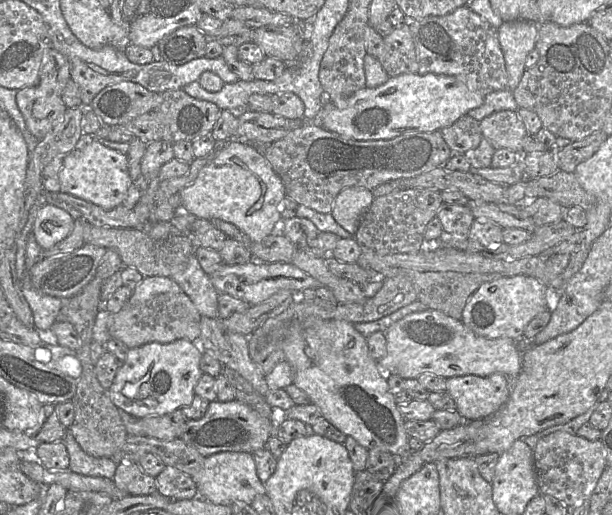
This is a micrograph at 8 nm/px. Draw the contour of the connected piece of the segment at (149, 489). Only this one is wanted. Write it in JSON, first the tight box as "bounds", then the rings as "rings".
{"bounds":[113,462,157,495],"rings":[[[132,462],[119,463],[113,481],[120,490],[129,495],[149,495],[157,492],[155,478]]]}

